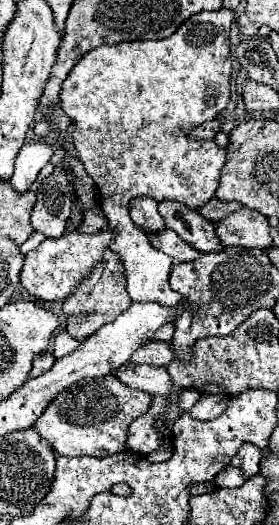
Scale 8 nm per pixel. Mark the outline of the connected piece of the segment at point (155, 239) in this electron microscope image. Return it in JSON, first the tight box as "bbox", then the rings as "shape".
{"bbox":[146,229,202,263],"shape":[[[164,229],[160,233],[146,233],[150,237],[150,243],[154,249],[164,251],[166,255],[170,255],[174,259],[174,263],[182,263],[182,261],[192,261],[202,257],[200,251],[196,251],[194,247],[190,247],[188,243],[184,243],[184,239],[180,239],[172,229]]]}

